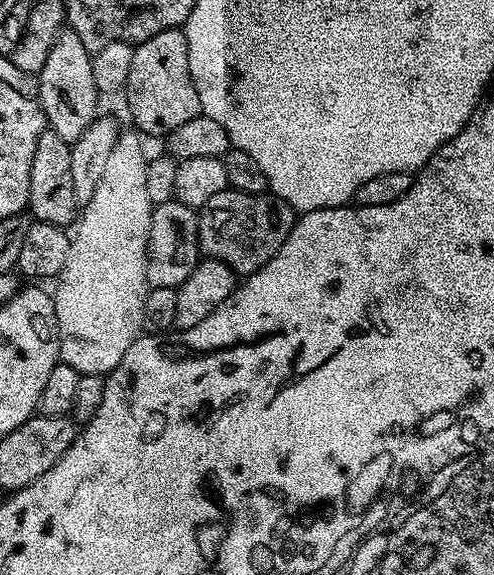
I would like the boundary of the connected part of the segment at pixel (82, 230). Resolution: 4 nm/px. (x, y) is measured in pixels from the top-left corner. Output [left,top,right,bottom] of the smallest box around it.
[53,130,153,375]

